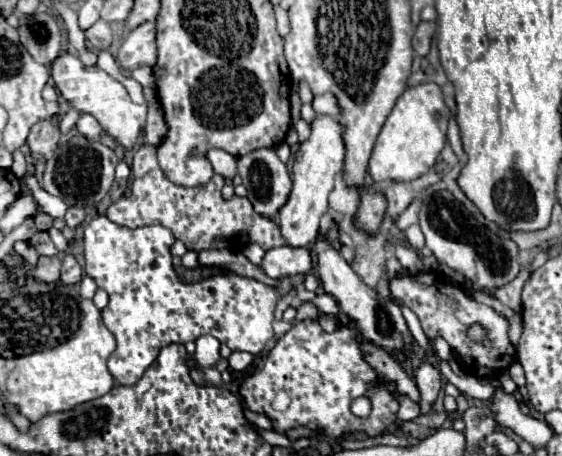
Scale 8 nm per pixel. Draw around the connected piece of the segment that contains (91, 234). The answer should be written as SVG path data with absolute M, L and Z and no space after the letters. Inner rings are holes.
M96 216L84 226L84 256L86 266L84 272L94 278L94 282L104 288L110 296L108 306L102 310L102 320L106 328L116 338L116 350L108 358L108 370L116 378L118 384L136 384L146 368L158 358L160 348L172 344L172 342L190 342L196 340L200 334L212 334L222 344L228 344L232 352L250 352L258 354L264 350L266 342L274 338L272 320L274 320L274 308L280 296L284 296L292 286L304 280L304 276L290 276L280 280L276 288L266 286L258 280L242 278L238 274L218 274L210 276L202 282L184 284L178 280L178 274L172 266L172 254L170 246L174 244L174 234L164 226L142 226L142 228L126 228L116 226L116 222L108 220L106 216Z

